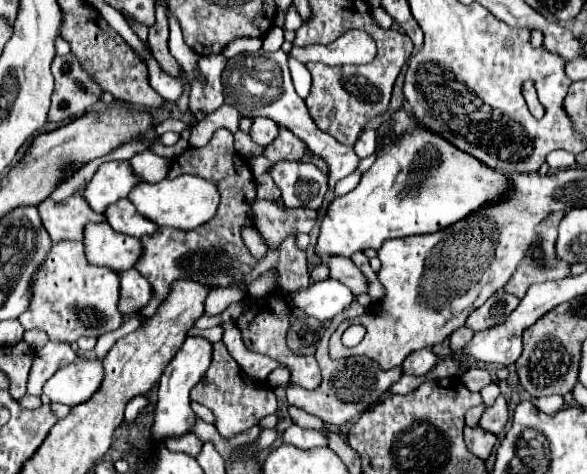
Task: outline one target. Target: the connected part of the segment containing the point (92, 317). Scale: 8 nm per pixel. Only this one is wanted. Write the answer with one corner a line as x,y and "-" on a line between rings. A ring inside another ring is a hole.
55,242
31,280
29,310
19,318
25,330
43,330
49,340
75,342
79,336
101,336
119,328
121,312
117,310
117,272
105,266
85,262
81,242

